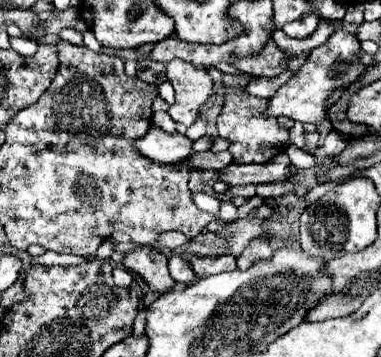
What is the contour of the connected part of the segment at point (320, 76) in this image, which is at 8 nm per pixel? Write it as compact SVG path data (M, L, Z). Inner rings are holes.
M345 29L335 31L329 41L317 49L311 51L309 59L305 65L285 83L275 97L269 99L269 109L267 115L287 115L295 121L301 123L313 123L313 125L323 125L327 119L327 99L333 95L337 89L349 87L355 79L359 79L365 71L365 65L359 61L361 53L361 43L357 41L355 35L351 35Z

